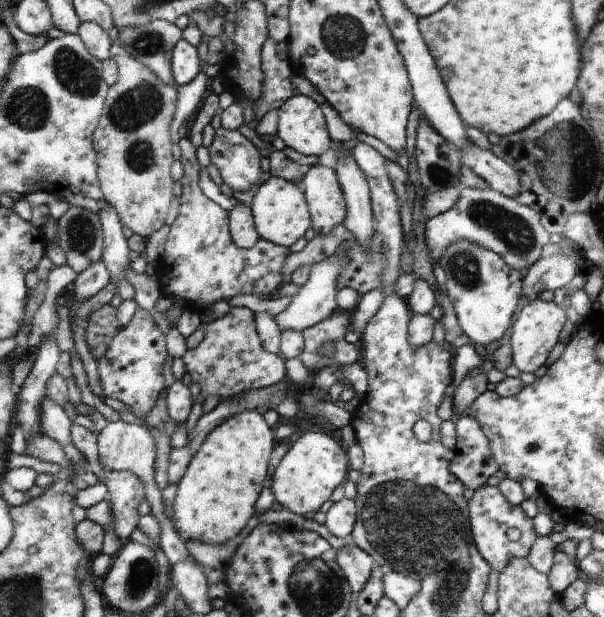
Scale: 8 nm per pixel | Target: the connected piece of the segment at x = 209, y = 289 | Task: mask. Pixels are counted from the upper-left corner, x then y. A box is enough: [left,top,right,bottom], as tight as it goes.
[156,136,289,312]

